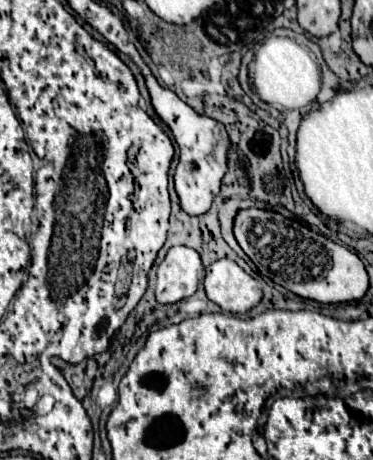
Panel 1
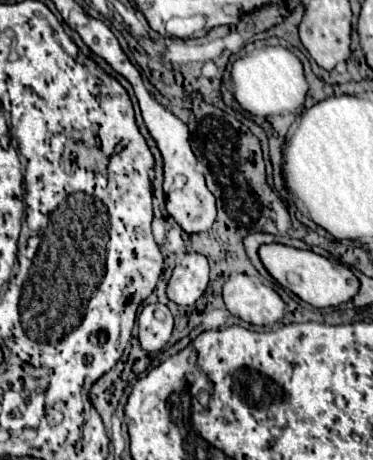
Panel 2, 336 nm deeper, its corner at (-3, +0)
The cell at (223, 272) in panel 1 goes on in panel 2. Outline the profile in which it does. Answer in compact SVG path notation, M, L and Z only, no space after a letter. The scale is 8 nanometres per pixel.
M232 274L224 284L224 302L230 314L254 326L272 326L284 318L284 300L268 286L244 274Z

